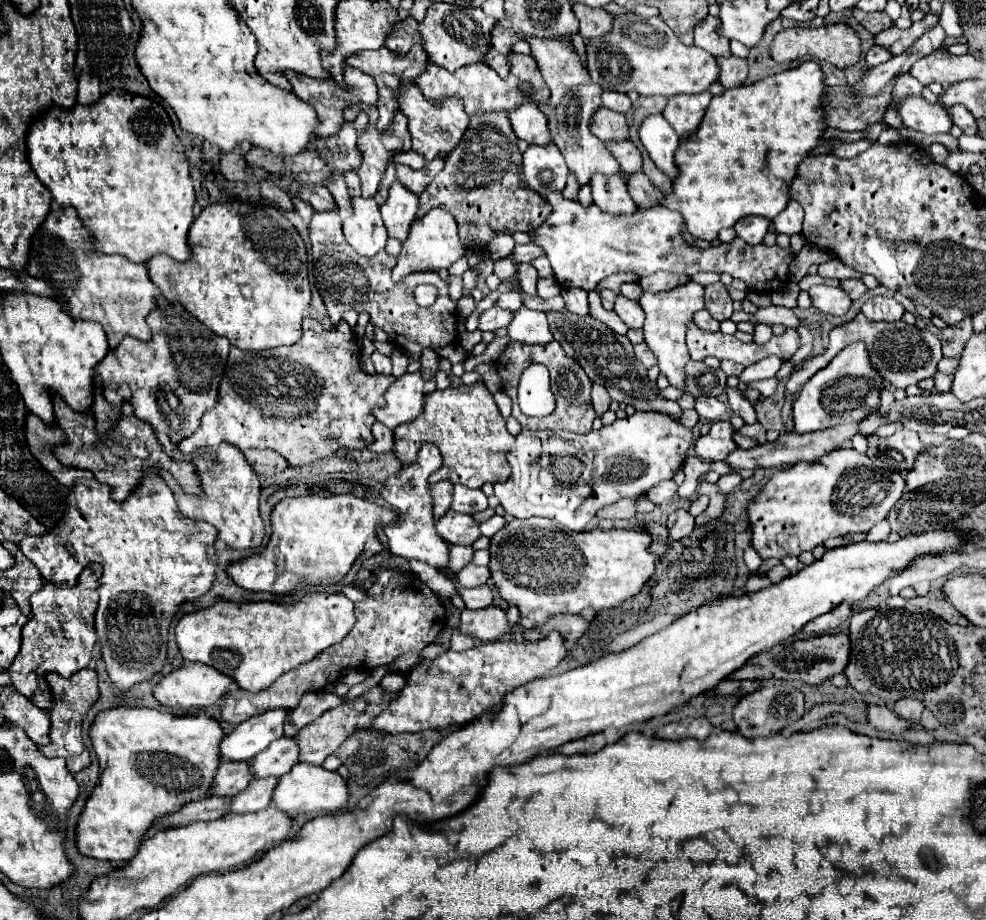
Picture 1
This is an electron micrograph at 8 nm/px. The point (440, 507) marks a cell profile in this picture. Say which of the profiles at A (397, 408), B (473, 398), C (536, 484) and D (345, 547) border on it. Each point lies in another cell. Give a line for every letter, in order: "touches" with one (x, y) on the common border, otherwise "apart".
A: apart
B: touches (444, 479)
C: apart
D: apart

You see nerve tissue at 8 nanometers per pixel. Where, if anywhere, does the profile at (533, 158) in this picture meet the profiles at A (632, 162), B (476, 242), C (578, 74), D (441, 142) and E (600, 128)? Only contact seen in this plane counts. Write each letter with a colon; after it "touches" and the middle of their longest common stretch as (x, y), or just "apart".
A: apart
B: touches (526, 181)
C: touches (562, 157)
D: apart
E: apart

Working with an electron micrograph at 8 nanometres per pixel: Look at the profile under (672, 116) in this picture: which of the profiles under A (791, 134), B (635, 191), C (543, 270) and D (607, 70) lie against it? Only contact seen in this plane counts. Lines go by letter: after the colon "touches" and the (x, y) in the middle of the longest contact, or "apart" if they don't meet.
A: touches (701, 121)
B: apart
C: apart
D: touches (688, 94)

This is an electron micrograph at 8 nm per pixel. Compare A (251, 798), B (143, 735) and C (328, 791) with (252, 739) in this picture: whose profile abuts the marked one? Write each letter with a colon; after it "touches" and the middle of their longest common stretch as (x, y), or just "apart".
A: apart
B: touches (219, 747)
C: apart

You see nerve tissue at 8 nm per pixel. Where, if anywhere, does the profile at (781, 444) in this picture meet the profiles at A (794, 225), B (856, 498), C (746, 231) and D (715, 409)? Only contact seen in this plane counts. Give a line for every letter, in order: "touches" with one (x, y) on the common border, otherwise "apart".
A: apart
B: touches (817, 459)
C: apart
D: apart

